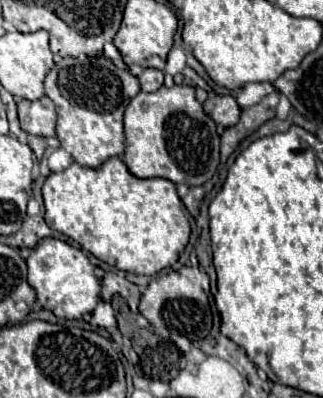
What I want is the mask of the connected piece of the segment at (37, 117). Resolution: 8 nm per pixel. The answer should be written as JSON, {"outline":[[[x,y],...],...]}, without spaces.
{"outline":[[[43,96],[39,100],[21,100],[19,102],[19,120],[21,120],[21,128],[27,134],[35,134],[35,136],[53,136],[55,134],[55,122],[57,122],[57,114],[55,114],[55,104]]]}

